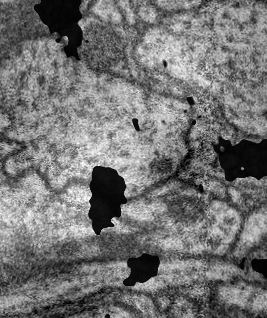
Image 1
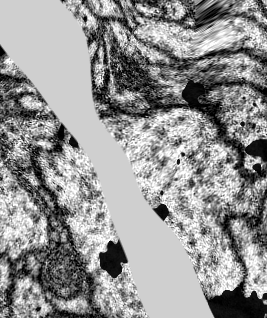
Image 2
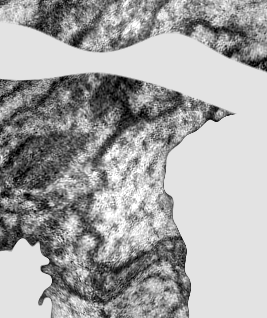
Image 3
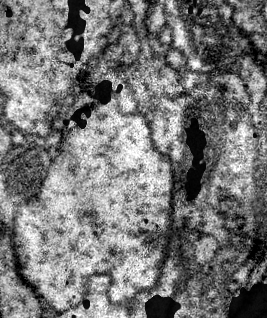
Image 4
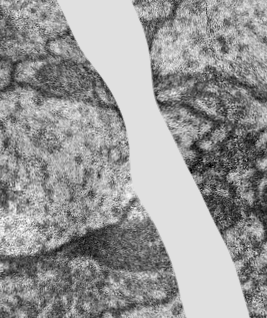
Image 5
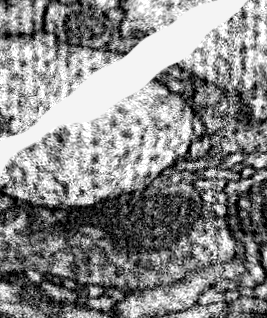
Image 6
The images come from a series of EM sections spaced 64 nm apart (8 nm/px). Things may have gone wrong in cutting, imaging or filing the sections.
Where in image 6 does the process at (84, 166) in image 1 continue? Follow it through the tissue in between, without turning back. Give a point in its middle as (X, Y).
(89, 130)

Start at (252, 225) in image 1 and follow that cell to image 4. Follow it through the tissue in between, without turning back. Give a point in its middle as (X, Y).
(254, 75)

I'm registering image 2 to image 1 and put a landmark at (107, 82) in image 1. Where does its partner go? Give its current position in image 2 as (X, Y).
(84, 244)

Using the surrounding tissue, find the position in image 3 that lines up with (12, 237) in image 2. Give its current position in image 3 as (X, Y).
(159, 298)

